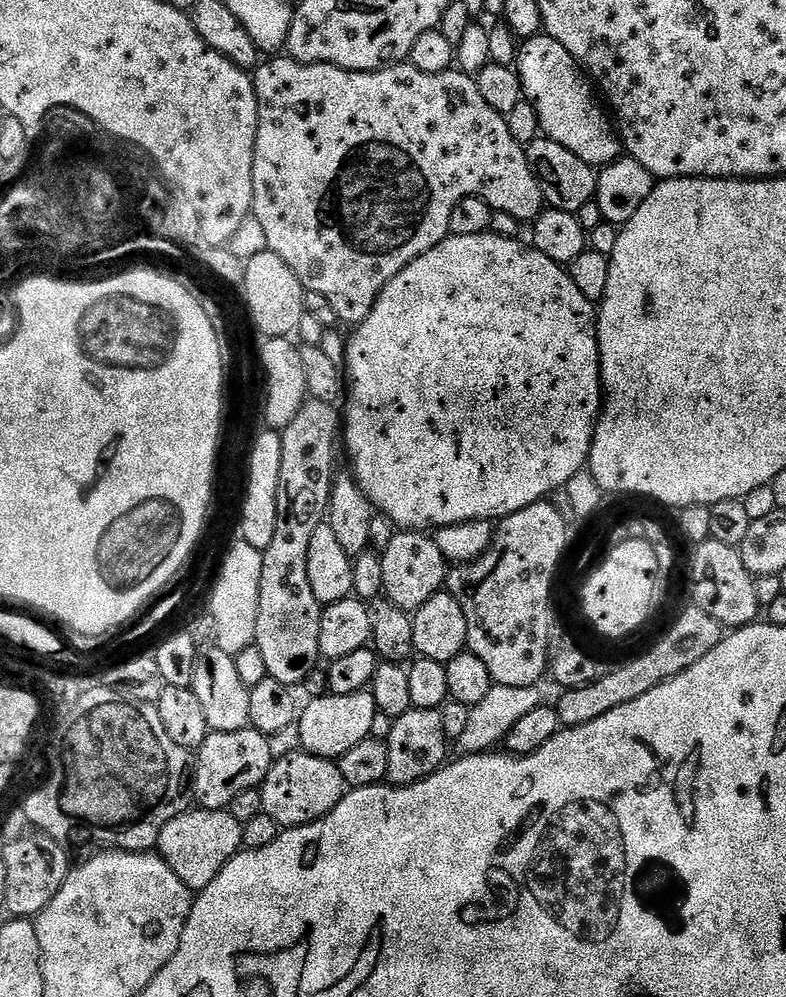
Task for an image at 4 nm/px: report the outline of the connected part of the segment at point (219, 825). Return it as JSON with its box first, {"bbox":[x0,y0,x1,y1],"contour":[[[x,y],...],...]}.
{"bbox":[158,810,245,890],"contour":[[[185,810],[185,812],[174,817],[160,831],[160,842],[158,845],[159,855],[164,861],[182,878],[187,888],[199,890],[210,886],[214,878],[230,863],[236,853],[241,851],[244,840],[245,825],[238,823],[232,816],[231,811],[206,812],[203,810]]]}

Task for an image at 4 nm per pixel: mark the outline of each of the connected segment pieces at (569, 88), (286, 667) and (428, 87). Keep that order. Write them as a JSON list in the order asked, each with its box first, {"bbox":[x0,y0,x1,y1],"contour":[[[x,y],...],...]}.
[{"bbox":[514,34,622,170],"contour":[[[543,34],[525,39],[521,44],[524,45],[516,56],[514,67],[520,75],[524,100],[536,111],[541,133],[597,170],[619,160],[622,145],[617,129],[609,113],[604,113],[592,97],[593,85],[570,50],[566,50],[562,42],[554,42],[554,38]]]},{"bbox":[254,399,342,686],"contour":[[[307,399],[294,414],[294,422],[282,429],[282,470],[278,474],[278,526],[270,546],[262,549],[262,582],[258,598],[258,626],[254,646],[262,650],[262,658],[266,661],[268,679],[277,680],[289,686],[303,685],[304,680],[317,667],[316,660],[321,659],[318,630],[322,606],[318,598],[314,598],[314,590],[310,586],[308,573],[308,555],[310,542],[314,542],[314,530],[325,523],[328,515],[328,504],[334,479],[332,472],[332,455],[338,448],[338,433],[342,428],[342,416],[336,404],[327,404],[321,400]]]},{"bbox":[251,58,546,325],"contour":[[[268,58],[255,69],[254,83],[258,98],[258,134],[254,142],[254,198],[251,216],[258,218],[266,234],[268,251],[278,254],[302,282],[305,292],[322,294],[334,309],[341,325],[361,324],[372,312],[380,291],[394,279],[414,258],[434,250],[450,234],[450,214],[462,198],[473,196],[482,198],[491,206],[493,212],[510,214],[521,222],[531,222],[544,211],[546,205],[542,190],[534,182],[534,174],[528,165],[525,145],[514,142],[506,117],[498,114],[482,99],[475,79],[469,73],[449,70],[442,74],[422,74],[410,62],[389,64],[376,72],[351,72],[333,64],[303,64],[291,58]]]}]

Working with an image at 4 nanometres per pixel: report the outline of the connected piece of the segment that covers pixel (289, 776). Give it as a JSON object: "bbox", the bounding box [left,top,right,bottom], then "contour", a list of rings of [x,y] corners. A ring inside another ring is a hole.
{"bbox":[259,750,346,829],"contour":[[[299,750],[277,759],[259,787],[264,803],[263,815],[269,816],[281,829],[297,828],[321,820],[343,798],[346,785],[339,763],[323,760]]]}

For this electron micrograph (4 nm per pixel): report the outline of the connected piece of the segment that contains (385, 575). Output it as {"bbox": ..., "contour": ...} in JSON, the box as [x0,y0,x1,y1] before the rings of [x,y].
{"bbox":[380,530,449,614],"contour":[[[400,530],[388,540],[380,557],[382,564],[383,595],[386,600],[407,614],[415,614],[434,594],[445,587],[449,565],[442,550],[438,550],[435,539],[424,530]]]}

